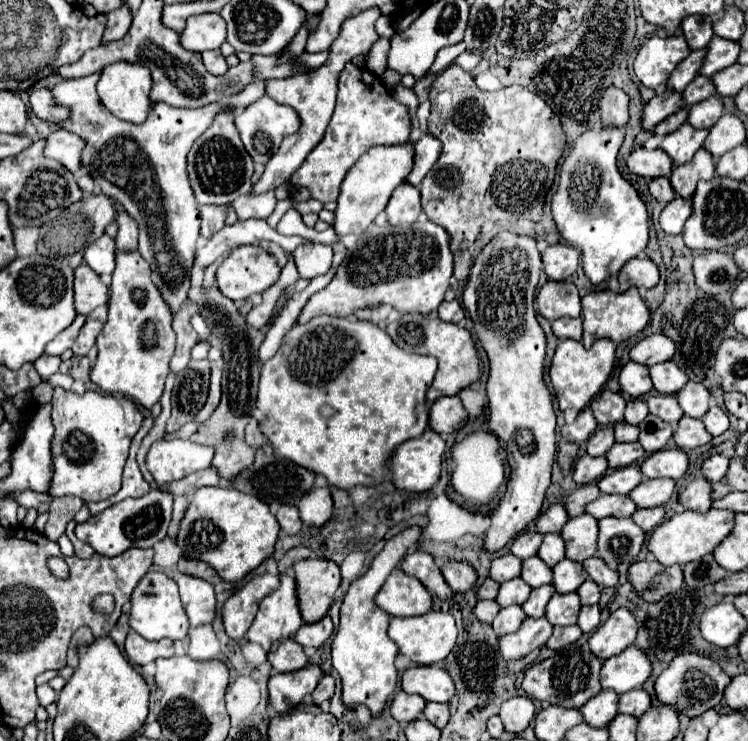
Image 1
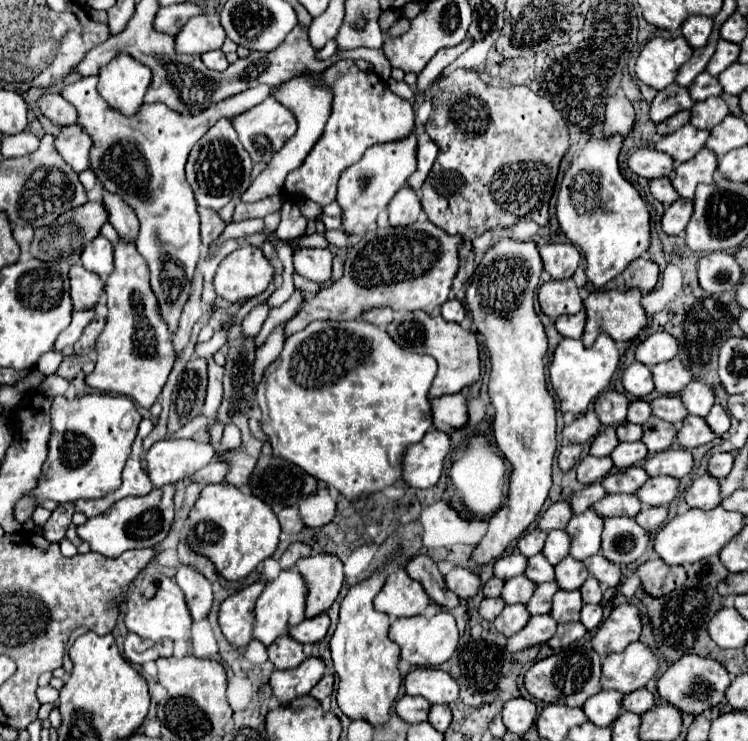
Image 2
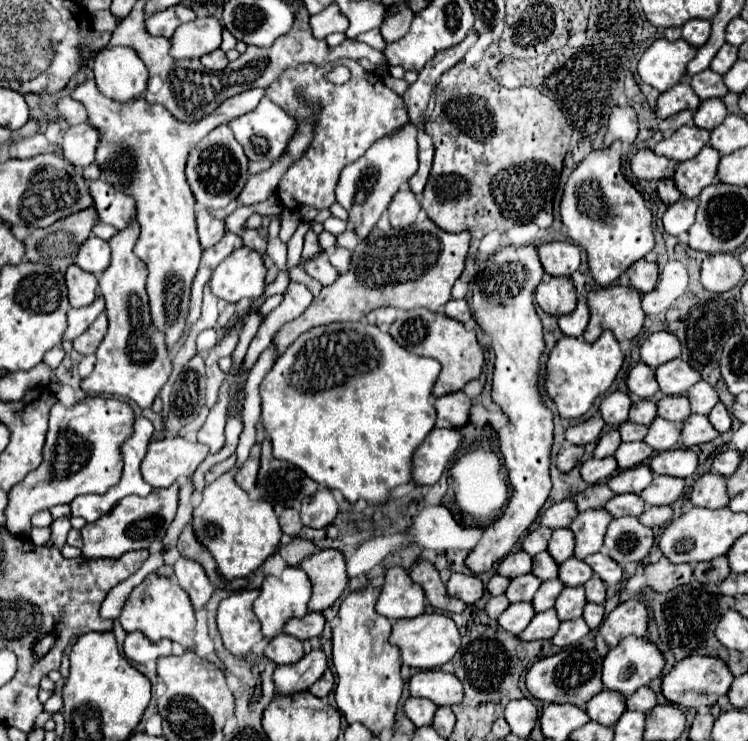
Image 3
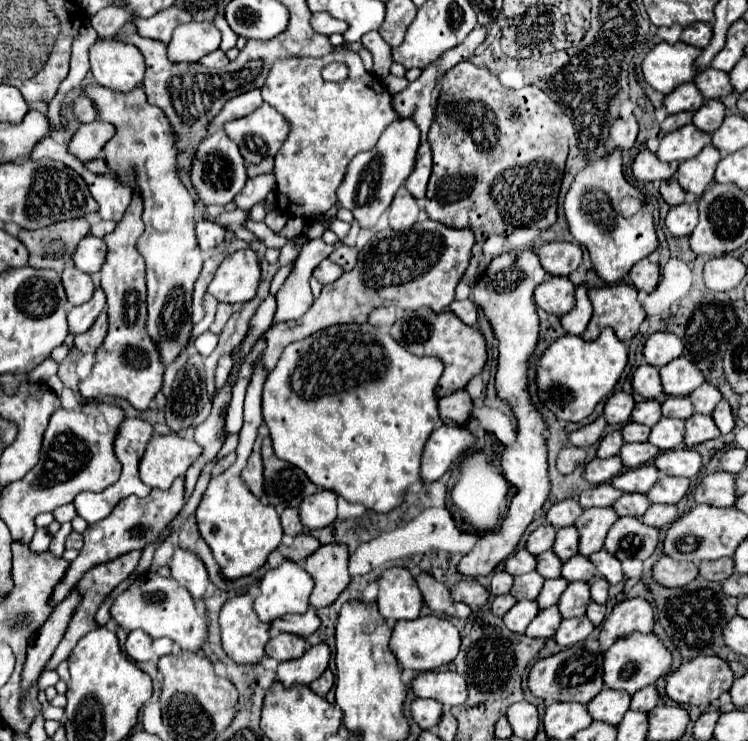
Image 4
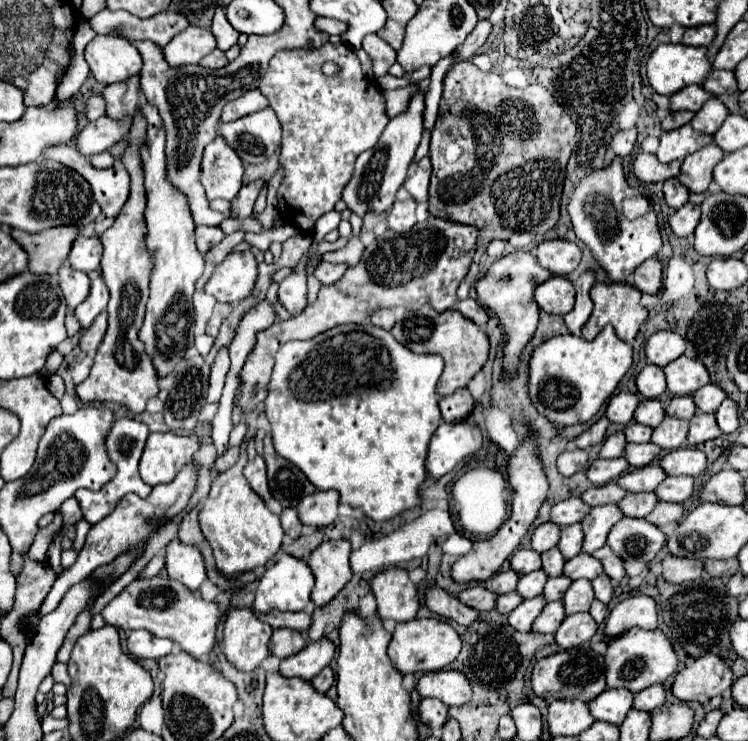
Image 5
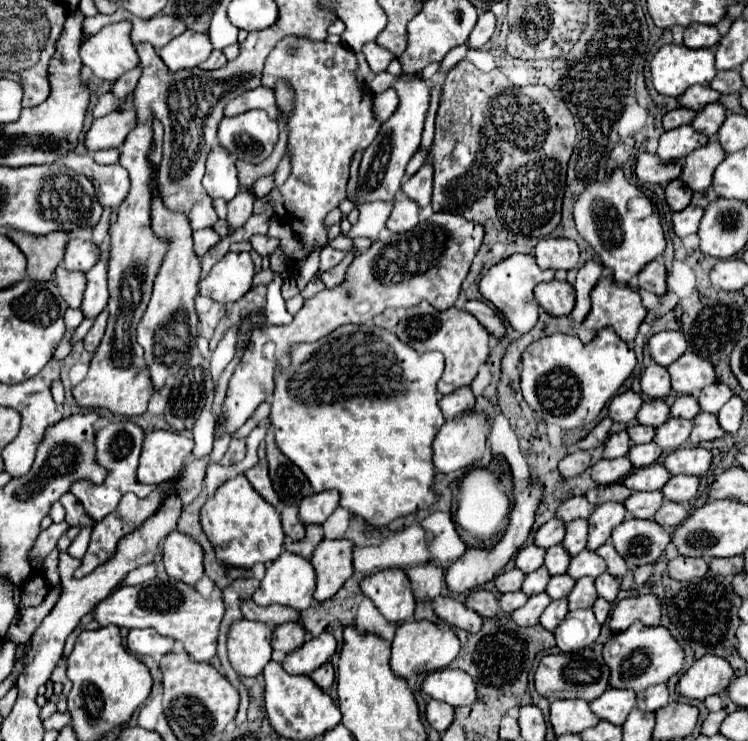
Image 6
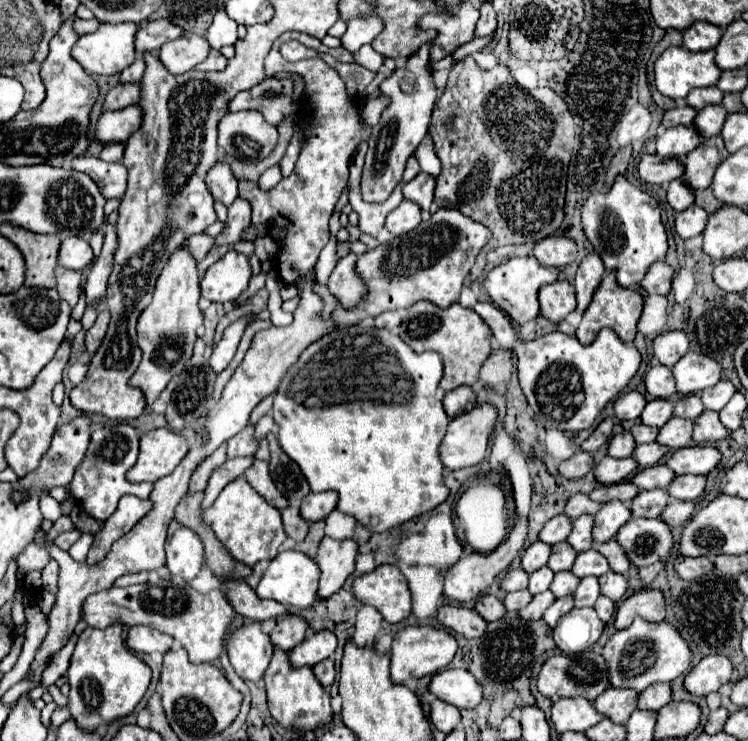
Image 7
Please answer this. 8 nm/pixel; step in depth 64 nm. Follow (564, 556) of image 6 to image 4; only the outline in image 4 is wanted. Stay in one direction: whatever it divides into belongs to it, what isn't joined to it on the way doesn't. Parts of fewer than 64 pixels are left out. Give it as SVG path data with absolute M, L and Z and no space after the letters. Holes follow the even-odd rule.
M552 550L548 552L542 552L536 556L536 572L544 578L560 578L560 568L562 568L562 562L560 558L556 558L556 554Z

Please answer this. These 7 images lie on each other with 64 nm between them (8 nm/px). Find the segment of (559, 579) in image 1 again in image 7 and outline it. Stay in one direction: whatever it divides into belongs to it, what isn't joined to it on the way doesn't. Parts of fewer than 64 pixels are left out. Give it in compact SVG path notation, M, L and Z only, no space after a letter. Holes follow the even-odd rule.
M590 548L586 552L580 552L576 556L576 560L574 560L574 566L572 566L572 574L578 576L578 578L584 578L584 576L602 576L608 570L610 570L608 562L594 548Z

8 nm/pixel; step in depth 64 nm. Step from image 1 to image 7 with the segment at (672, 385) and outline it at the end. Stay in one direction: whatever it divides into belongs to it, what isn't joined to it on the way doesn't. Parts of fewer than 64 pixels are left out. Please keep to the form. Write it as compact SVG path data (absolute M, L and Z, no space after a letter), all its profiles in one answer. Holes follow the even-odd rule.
M688 352L672 366L676 390L680 394L692 394L696 390L710 388L720 380L720 364L710 356Z

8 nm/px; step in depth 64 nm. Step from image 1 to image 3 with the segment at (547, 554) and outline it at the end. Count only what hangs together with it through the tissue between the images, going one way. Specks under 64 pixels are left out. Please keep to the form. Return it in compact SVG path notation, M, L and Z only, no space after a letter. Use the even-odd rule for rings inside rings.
M564 528L564 530L554 530L552 532L552 538L550 538L546 550L558 564L562 564L564 560L568 560L572 556L572 548L574 548L572 530Z

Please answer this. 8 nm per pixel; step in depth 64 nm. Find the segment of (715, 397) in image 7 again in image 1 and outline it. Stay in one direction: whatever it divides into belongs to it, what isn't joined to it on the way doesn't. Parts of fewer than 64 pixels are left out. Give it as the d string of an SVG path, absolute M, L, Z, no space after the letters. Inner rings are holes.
M688 382L678 394L676 400L686 416L702 418L704 412L710 408L710 392L700 382Z

